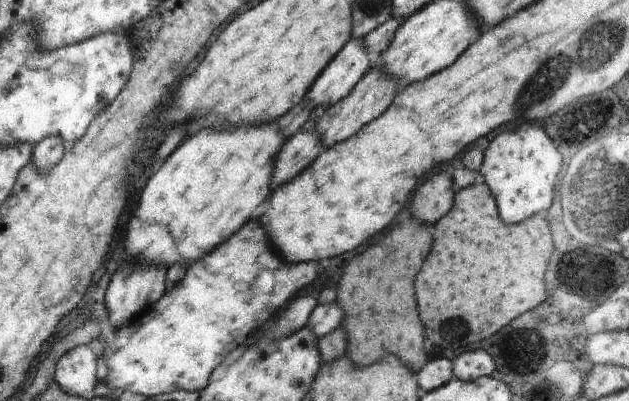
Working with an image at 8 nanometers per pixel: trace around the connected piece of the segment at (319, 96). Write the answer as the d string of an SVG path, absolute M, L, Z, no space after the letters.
M350 38L311 84L304 102L311 109L337 104L353 90L371 66L363 40Z

